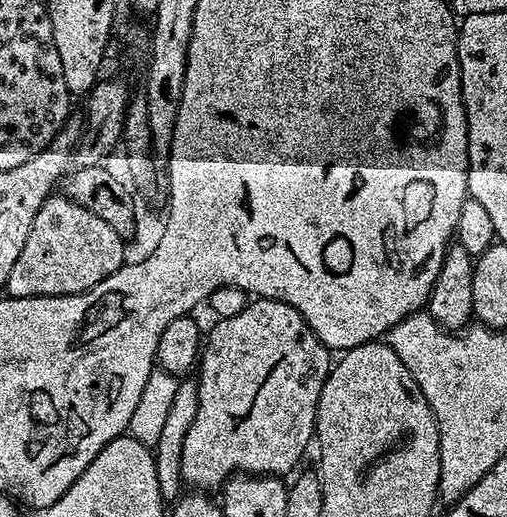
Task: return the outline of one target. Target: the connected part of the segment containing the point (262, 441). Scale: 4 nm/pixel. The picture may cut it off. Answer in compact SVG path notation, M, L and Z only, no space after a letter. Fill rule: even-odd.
M250 300L239 314L216 324L210 333L208 330L199 358L199 411L195 411L195 423L191 423L187 439L183 439L182 482L197 491L213 491L209 489L220 490L237 474L292 474L305 448L315 441L317 404L323 383L329 378L331 350L311 331L299 311L282 301Z

